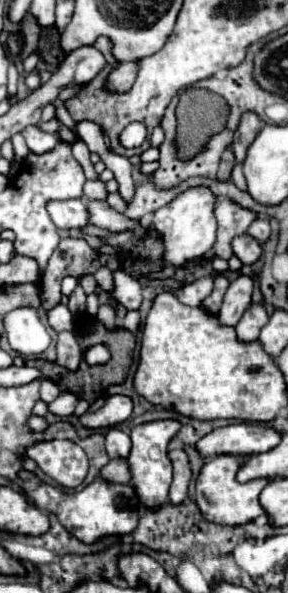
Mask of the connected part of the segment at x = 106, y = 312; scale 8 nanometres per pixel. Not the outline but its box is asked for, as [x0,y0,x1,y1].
[97,304,119,330]

